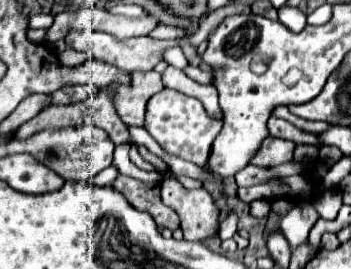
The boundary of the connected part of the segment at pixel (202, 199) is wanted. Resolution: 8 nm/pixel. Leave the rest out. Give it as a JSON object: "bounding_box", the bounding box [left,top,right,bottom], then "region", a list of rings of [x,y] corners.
{"bounding_box":[161,179,219,241],"region":[[[163,179],[161,199],[177,211],[185,239],[201,241],[217,233],[219,209],[205,189],[189,191],[177,179]]]}

